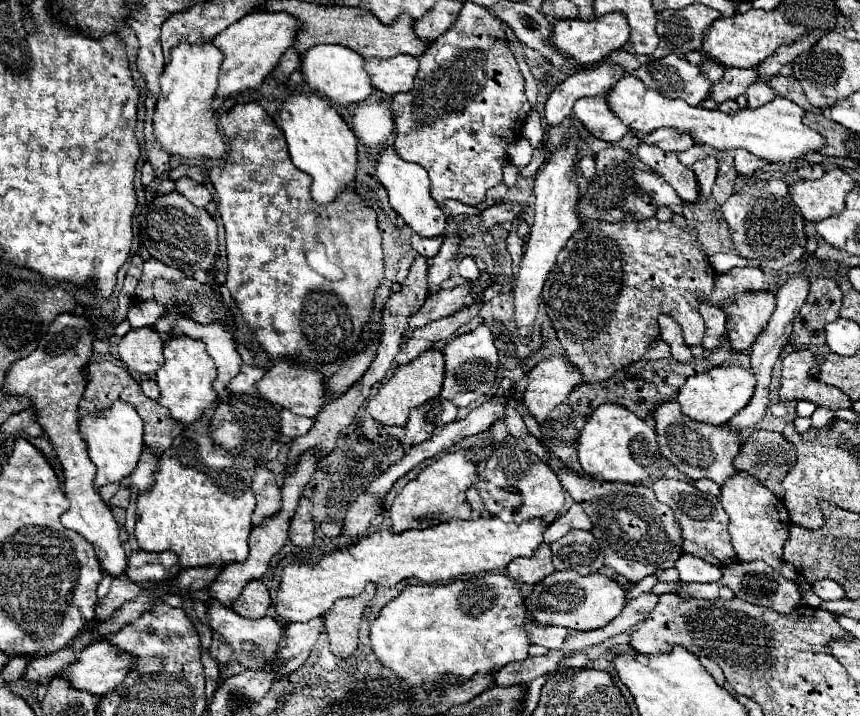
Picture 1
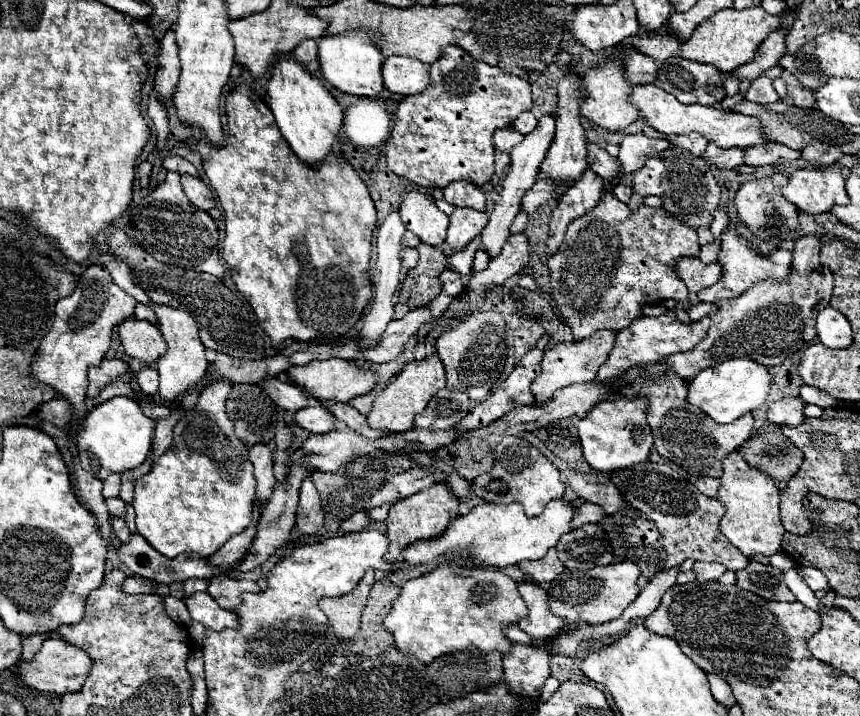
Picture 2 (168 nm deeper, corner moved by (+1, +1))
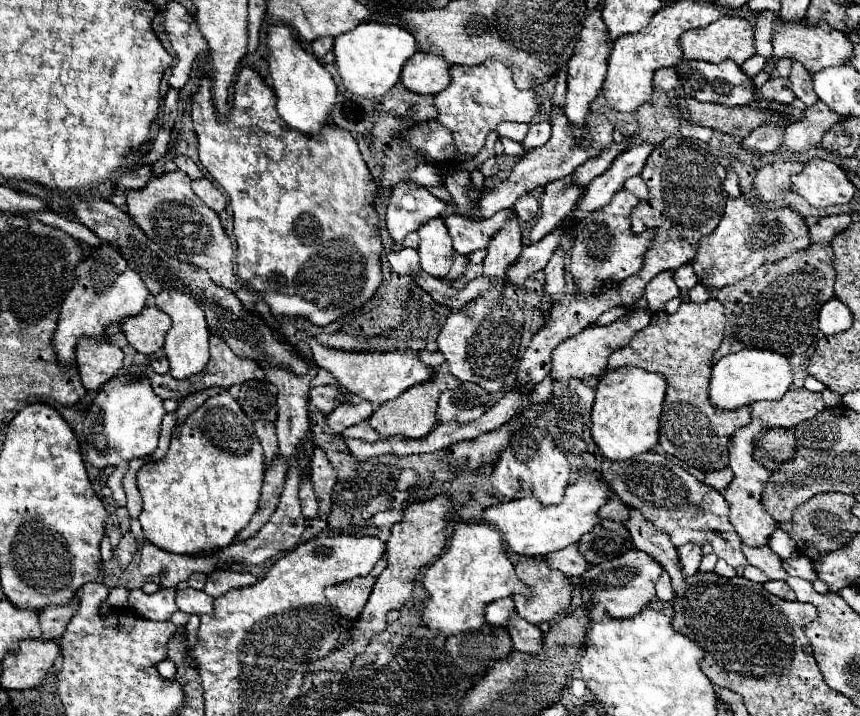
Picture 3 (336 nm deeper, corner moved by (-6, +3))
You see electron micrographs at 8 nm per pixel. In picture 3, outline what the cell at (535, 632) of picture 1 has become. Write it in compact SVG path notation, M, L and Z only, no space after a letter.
M520 561L516 563L516 575L518 579L530 589L532 597L514 597L514 605L516 605L516 613L526 619L532 625L540 625L540 623L556 623L562 613L566 613L566 609L570 607L570 583L568 577L564 573L558 573L556 569L550 569L546 563L538 563L538 561Z

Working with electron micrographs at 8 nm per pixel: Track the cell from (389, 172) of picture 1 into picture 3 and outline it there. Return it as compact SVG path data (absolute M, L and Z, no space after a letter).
M434 217L428 223L422 223L418 229L420 235L420 263L422 269L438 279L444 279L452 265L452 237L442 217Z

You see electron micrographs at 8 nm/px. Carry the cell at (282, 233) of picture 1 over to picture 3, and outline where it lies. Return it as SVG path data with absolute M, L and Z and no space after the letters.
M244 67L238 73L232 111L226 115L226 119L220 119L214 113L210 81L204 79L202 87L196 93L194 103L192 103L192 121L194 121L194 129L198 135L200 163L208 169L208 173L222 185L222 189L230 197L230 205L232 205L232 213L234 213L234 235L236 235L236 243L238 243L238 275L240 275L242 283L246 283L250 289L254 289L262 295L262 299L270 307L272 315L278 319L280 317L304 317L312 325L326 327L328 323L344 317L346 313L356 311L362 305L366 305L370 301L370 297L374 297L378 285L382 283L382 267L380 267L382 241L378 235L378 213L376 213L376 205L374 205L376 183L368 171L368 165L364 163L364 159L360 155L356 139L350 133L346 133L344 129L338 129L334 125L326 127L326 133L322 133L322 141L310 141L310 137L302 137L300 133L294 133L294 129L290 129L288 125L282 125L282 119L278 117L278 111L274 109L272 89L262 81L262 77L256 71L252 71L248 67Z

